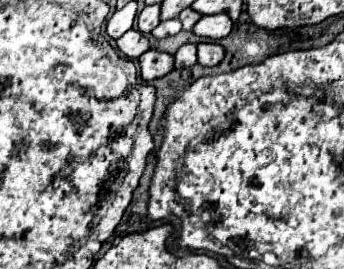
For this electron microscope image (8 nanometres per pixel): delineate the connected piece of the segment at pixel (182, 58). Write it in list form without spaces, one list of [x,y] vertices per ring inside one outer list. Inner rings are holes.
[[[183,44],[175,54],[175,68],[189,68],[197,62],[197,46]]]

